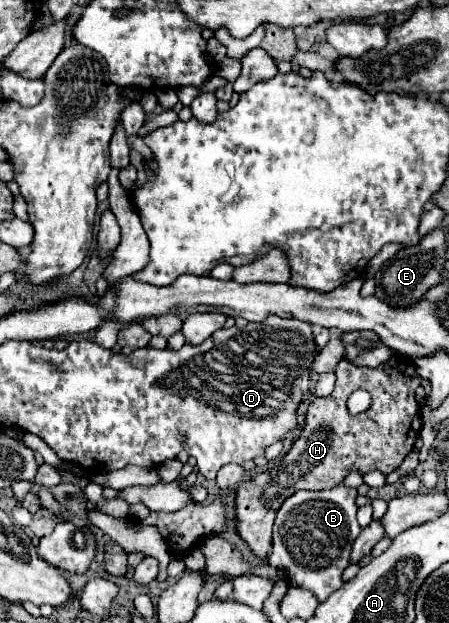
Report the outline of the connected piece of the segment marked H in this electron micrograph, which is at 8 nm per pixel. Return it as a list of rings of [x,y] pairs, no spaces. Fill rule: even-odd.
[[[396,353],[376,369],[358,367],[342,359],[336,365],[334,375],[334,393],[310,403],[304,429],[282,461],[276,467],[240,483],[236,497],[238,533],[258,557],[268,555],[276,511],[292,493],[302,489],[332,489],[352,471],[364,475],[376,469],[388,475],[402,465],[404,457],[412,451],[414,441],[420,435],[422,415],[420,405],[414,399],[414,391],[422,383],[422,377],[418,377],[410,357]],[[356,389],[366,389],[372,395],[374,405],[366,413],[350,415],[346,411],[346,399]]]

